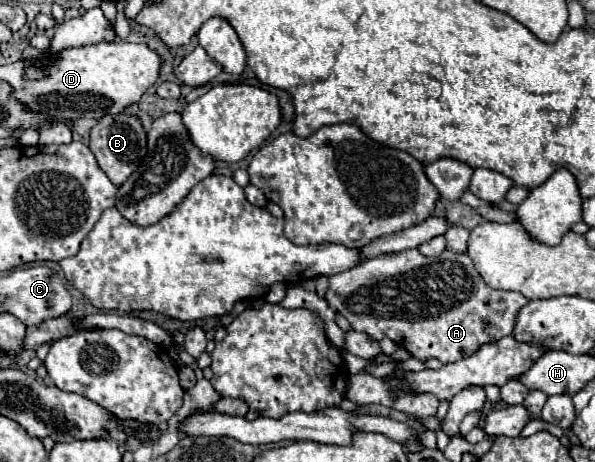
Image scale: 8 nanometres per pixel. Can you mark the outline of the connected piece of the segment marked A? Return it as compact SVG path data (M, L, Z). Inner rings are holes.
M416 248L390 256L374 256L362 260L350 270L330 276L328 282L330 286L324 300L334 312L342 314L356 332L366 332L374 340L390 338L420 362L438 358L444 364L452 364L454 360L472 356L482 344L492 344L502 336L510 336L518 310L528 302L518 292L490 288L476 272L468 254L456 254L450 250L444 250L436 258L422 256Z

